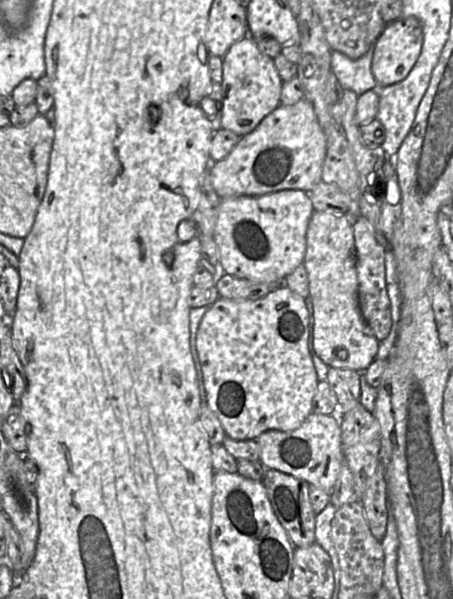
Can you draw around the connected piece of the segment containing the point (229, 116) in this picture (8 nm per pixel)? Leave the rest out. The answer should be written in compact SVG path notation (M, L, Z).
M250 35L235 42L222 57L222 61L221 127L242 137L251 133L281 104L283 80L278 74L274 60L259 50Z

